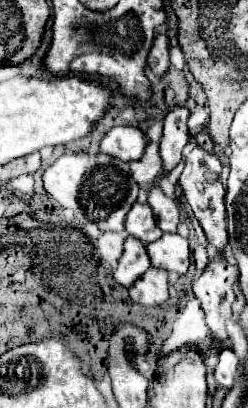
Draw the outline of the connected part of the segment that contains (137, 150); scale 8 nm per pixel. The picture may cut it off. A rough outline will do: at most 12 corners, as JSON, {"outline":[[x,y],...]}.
{"outline":[[120,125],[106,133],[98,151],[136,161],[146,139],[138,127]]}

